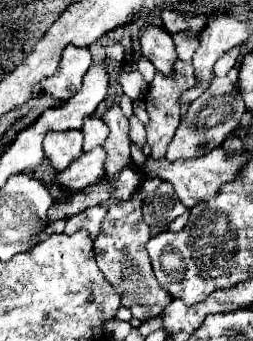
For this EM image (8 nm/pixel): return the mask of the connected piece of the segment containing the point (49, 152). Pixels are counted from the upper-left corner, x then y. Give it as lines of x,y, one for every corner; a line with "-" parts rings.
62,131
48,133
44,141
46,157
56,171
64,171
74,159
80,159
82,151
82,131

